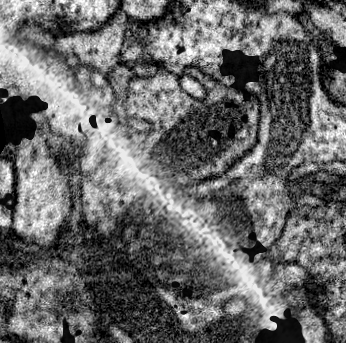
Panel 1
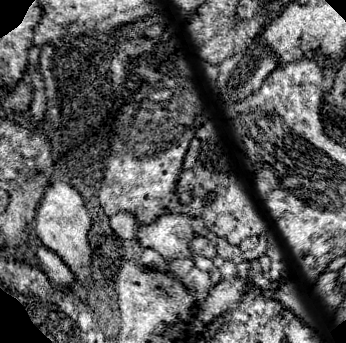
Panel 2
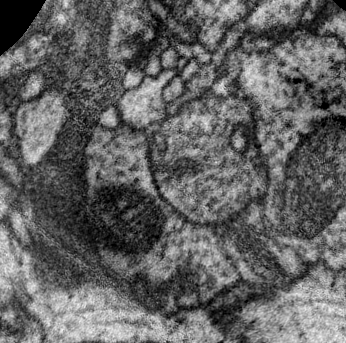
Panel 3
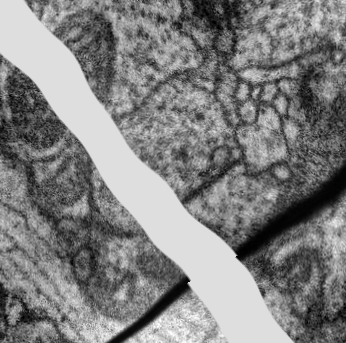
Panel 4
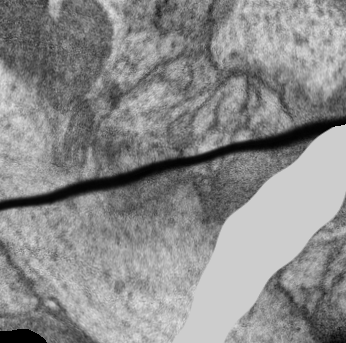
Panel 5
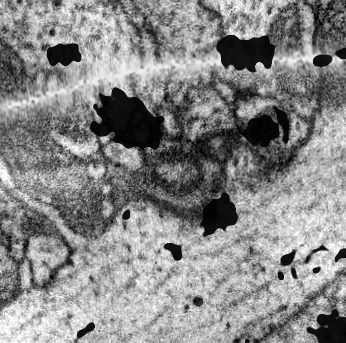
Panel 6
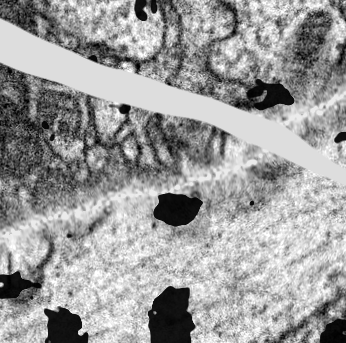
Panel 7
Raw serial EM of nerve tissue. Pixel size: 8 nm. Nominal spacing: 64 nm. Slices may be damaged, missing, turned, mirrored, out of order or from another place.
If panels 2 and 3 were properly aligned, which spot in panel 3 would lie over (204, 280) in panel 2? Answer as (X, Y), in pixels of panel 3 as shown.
(170, 51)

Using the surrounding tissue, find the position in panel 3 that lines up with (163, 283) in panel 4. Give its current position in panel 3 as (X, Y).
(117, 230)

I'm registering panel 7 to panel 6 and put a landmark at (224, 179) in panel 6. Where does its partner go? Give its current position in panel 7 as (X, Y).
(221, 201)

